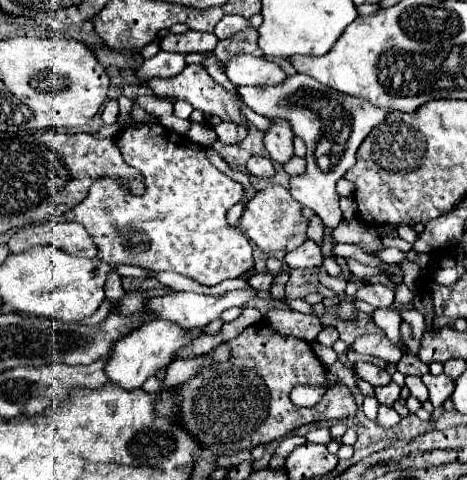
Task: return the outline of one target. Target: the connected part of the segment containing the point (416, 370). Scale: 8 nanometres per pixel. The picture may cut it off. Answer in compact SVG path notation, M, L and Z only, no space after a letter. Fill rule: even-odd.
M404 354L402 360L398 362L398 372L402 372L404 376L410 376L410 374L412 374L412 376L422 376L422 374L428 374L430 368L428 368L428 364L420 362L418 356L414 356L414 354Z

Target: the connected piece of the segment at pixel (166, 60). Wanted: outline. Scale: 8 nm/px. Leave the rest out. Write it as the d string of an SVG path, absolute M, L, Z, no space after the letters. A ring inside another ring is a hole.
M160 50L154 58L142 62L138 76L140 76L142 80L144 80L144 78L154 78L154 76L172 78L172 76L180 74L180 70L184 70L184 66L186 66L184 54L172 54L172 52Z

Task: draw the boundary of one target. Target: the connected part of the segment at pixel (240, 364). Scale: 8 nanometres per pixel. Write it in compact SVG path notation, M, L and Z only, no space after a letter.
M258 322L258 324L248 326L238 338L230 340L228 346L232 350L232 358L228 362L210 366L202 374L198 374L194 380L178 386L180 412L182 412L180 416L184 420L182 424L190 430L190 434L196 434L202 448L208 448L218 456L236 454L242 450L250 450L258 444L268 444L272 440L278 440L304 424L322 422L322 420L344 420L356 414L354 398L348 392L348 388L342 384L328 388L324 392L324 398L312 408L300 408L290 400L290 392L298 384L324 384L326 382L324 366L320 364L312 346L306 340L300 340L294 336L282 336L274 332L268 324Z

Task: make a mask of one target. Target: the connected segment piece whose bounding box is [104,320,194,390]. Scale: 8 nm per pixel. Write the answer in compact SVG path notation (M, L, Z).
M152 320L144 326L140 326L138 330L134 330L132 334L120 338L120 342L116 342L112 358L106 364L106 376L108 380L116 382L118 386L132 390L132 388L140 388L150 376L156 376L162 368L166 368L174 358L176 352L180 352L182 348L190 346L194 342L194 338L188 334L188 330L184 330L182 326L176 326L176 322L164 322L164 320Z

